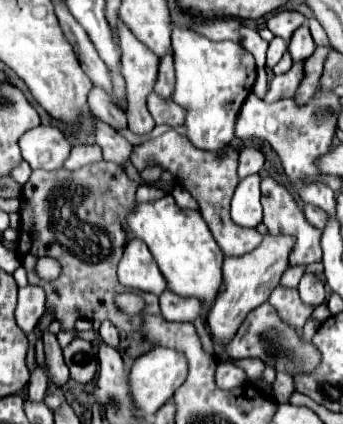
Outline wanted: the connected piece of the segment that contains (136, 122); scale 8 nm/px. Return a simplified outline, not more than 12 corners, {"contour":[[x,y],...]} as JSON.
{"contour":[[119,22],[129,130],[151,132],[159,56]]}

